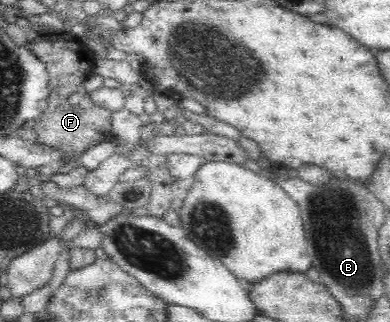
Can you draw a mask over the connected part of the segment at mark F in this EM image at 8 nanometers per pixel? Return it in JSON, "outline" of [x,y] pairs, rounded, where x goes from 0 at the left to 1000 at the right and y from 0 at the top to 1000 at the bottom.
{"outline":[[[172,93],[131,96],[110,112],[95,109],[69,134],[69,146],[115,202],[131,267],[123,342],[79,382],[92,413],[92,444],[151,466],[164,481],[162,500],[172,506],[169,522],[154,531],[172,534],[190,519],[187,503],[203,497],[203,484],[233,453],[292,438],[287,351],[272,335],[244,326],[213,264],[226,236],[238,230],[241,174],[218,137]]]}

